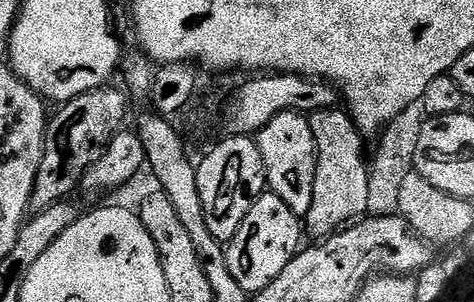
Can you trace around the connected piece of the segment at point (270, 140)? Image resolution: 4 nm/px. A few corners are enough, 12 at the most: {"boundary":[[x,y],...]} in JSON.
{"boundary":[[283,112],[255,137],[268,191],[303,218],[315,194],[309,116]]}

